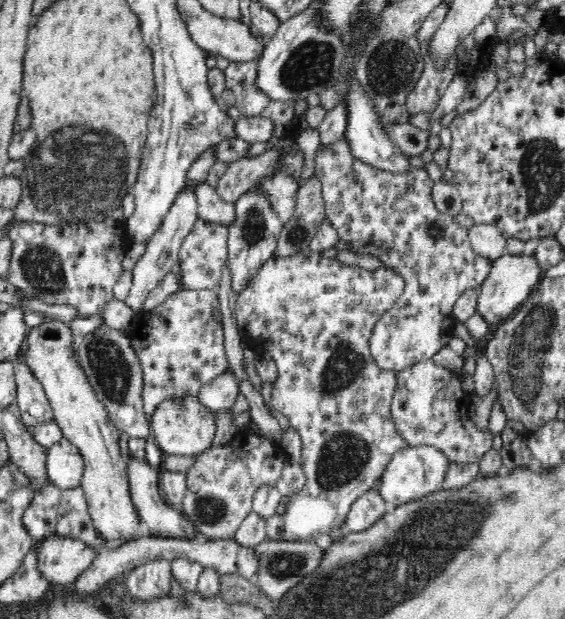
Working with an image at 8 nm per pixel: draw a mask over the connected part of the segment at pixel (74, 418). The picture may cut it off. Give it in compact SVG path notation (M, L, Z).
M47 319L28 330L26 338L27 345L18 354L23 356L24 363L43 385L63 437L77 447L83 458L85 468L81 486L94 529L108 543L120 540L125 544L135 540L141 519L131 498L127 469L118 444L120 431L74 357L76 346L72 331L65 323Z

